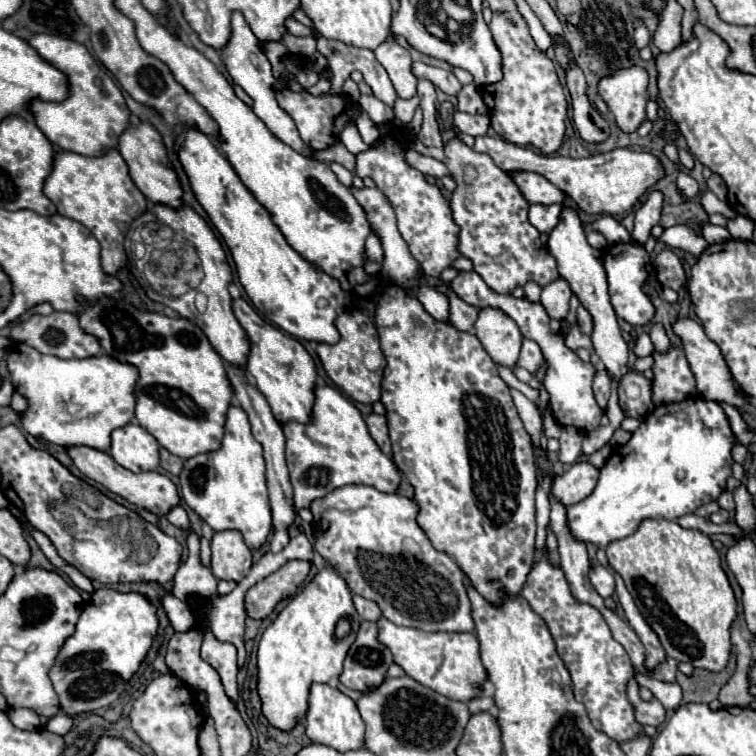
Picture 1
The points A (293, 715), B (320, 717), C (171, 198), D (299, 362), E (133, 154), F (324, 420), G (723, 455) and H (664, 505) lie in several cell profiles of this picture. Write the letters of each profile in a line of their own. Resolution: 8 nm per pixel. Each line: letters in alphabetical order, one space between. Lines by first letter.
A
B
C E
D
F
G H

